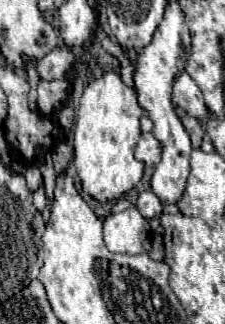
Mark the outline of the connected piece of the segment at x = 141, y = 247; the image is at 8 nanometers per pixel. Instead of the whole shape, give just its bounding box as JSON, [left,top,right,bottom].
[103,206,151,254]

